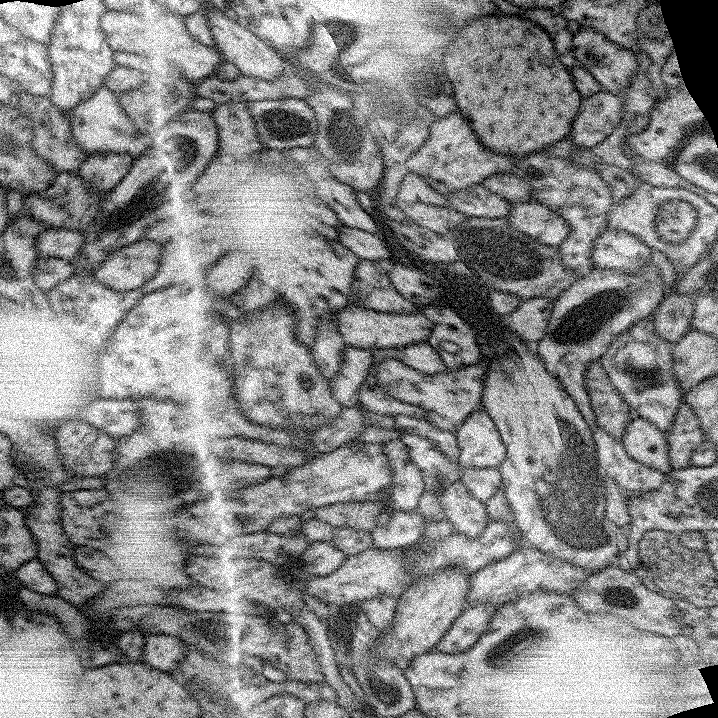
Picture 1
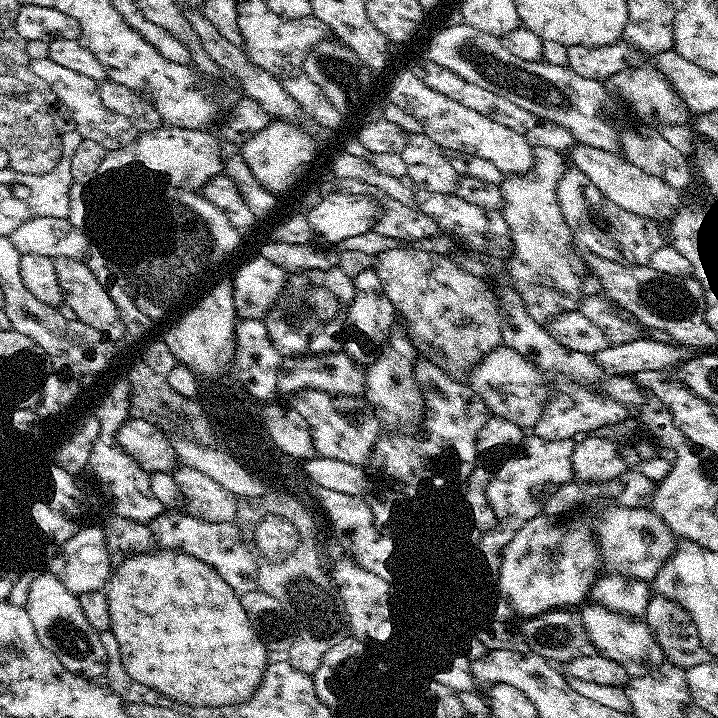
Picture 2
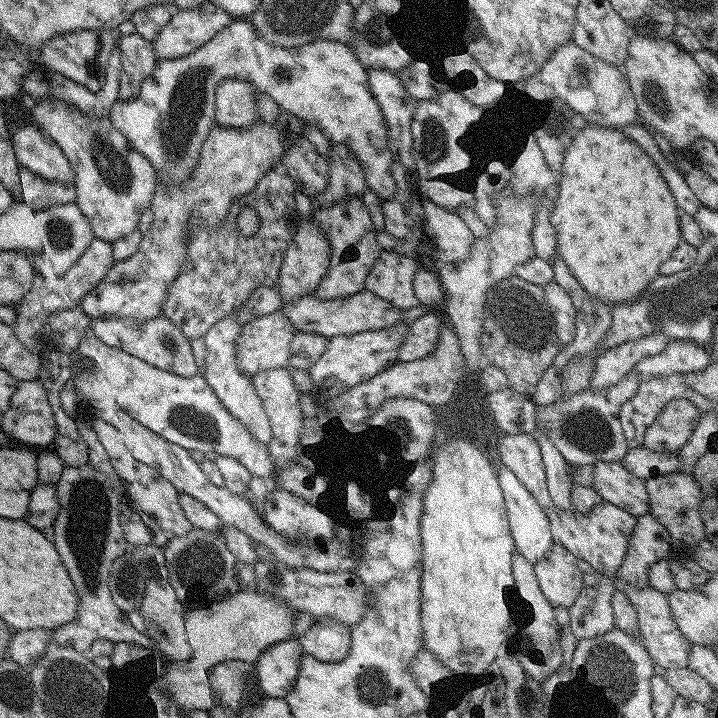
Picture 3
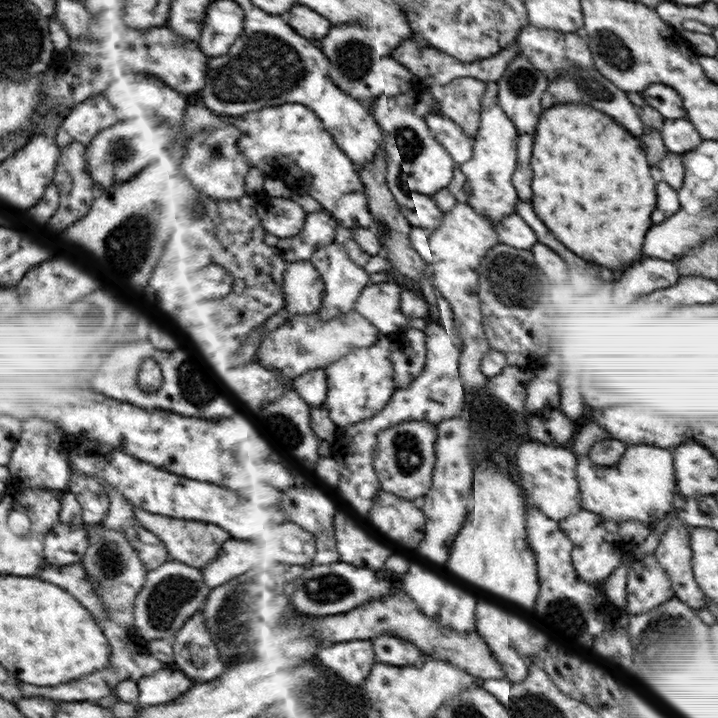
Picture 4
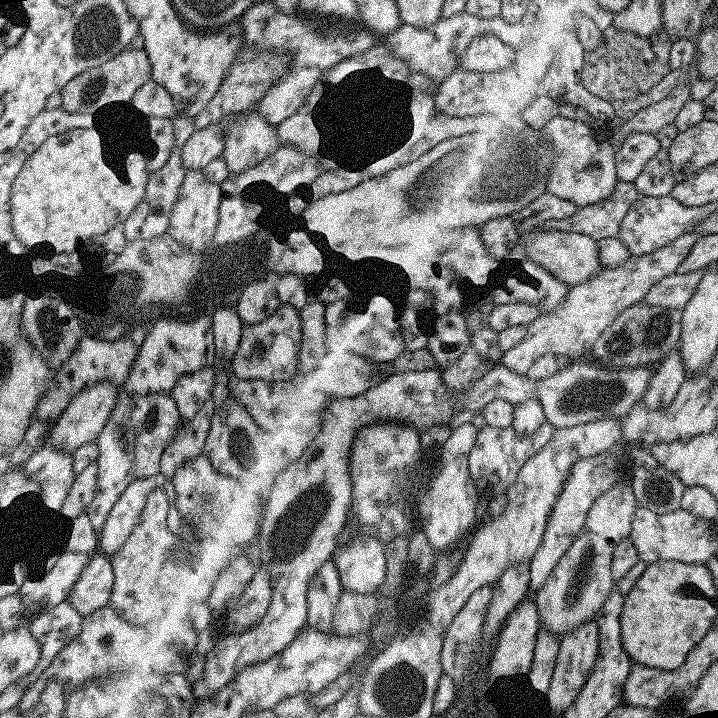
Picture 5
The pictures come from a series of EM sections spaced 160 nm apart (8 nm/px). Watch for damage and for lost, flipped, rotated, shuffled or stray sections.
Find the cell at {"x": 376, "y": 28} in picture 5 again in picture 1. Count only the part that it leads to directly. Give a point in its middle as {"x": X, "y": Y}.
{"x": 673, "y": 316}

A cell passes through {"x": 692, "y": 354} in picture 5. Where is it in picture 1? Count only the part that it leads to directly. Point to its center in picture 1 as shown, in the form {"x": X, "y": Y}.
{"x": 537, "y": 635}

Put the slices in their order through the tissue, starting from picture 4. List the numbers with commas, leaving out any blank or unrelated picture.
4, 3, 1, 2, 5

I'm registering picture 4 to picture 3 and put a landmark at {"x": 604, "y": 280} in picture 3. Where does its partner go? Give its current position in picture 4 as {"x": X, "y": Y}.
{"x": 590, "y": 233}

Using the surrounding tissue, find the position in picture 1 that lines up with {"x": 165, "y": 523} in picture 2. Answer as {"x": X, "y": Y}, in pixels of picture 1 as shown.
{"x": 526, "y": 166}

